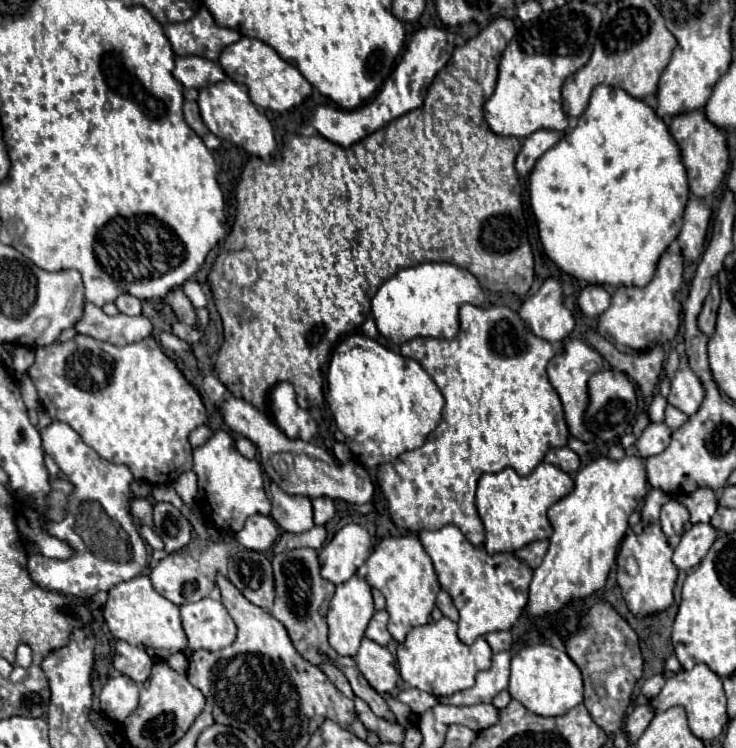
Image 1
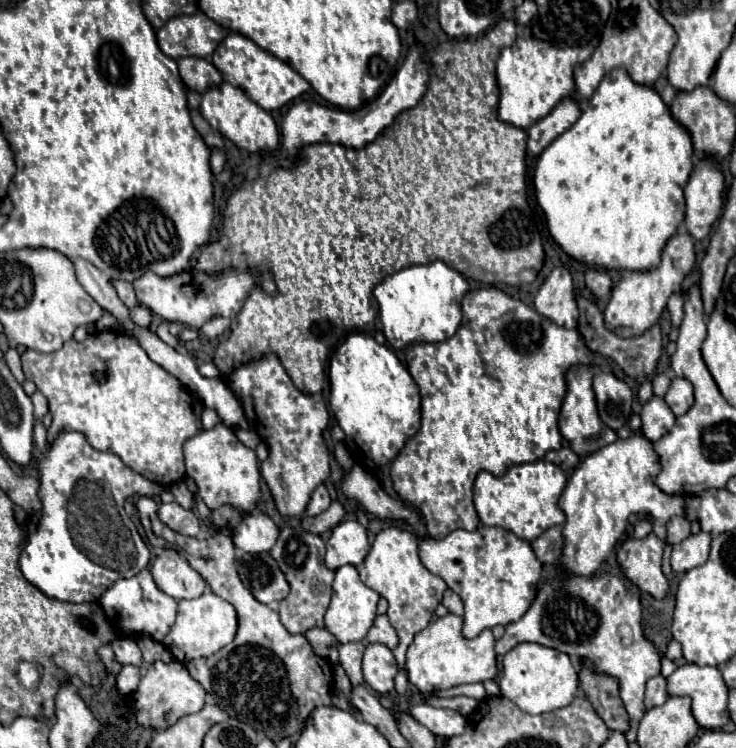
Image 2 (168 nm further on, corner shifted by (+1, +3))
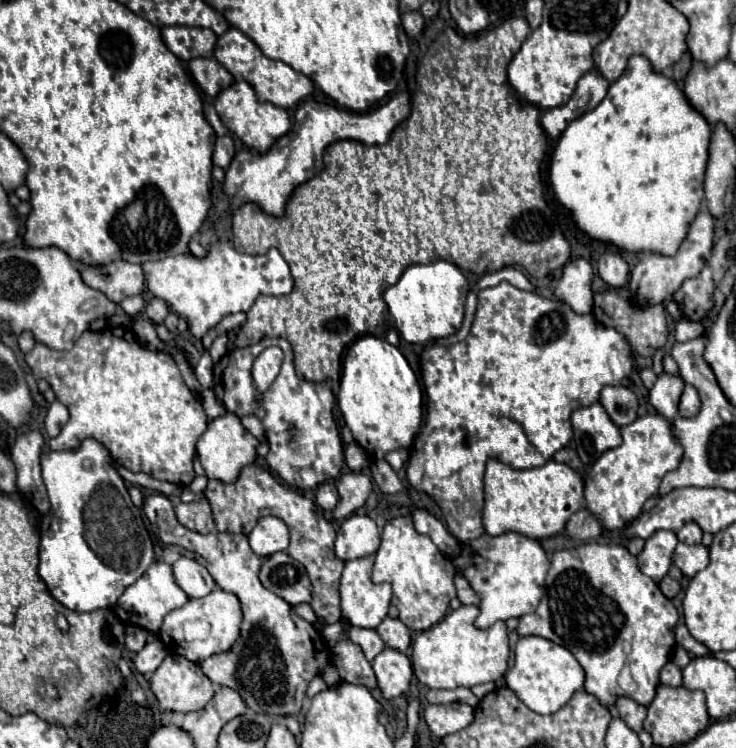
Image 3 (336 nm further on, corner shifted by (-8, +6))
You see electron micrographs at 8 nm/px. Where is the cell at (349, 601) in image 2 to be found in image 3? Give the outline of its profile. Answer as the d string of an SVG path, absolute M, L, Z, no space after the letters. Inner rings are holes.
M355 558L345 562L345 570L341 576L341 614L359 628L377 628L385 618L391 602L391 584L373 584L371 582L371 558Z

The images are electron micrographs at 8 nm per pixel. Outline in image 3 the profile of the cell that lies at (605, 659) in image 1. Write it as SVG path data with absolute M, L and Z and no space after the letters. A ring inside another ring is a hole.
M623 696L623 698L617 700L615 708L617 708L619 718L623 718L623 722L631 730L635 730L635 732L641 732L643 730L643 720L645 720L645 714L647 714L647 708L645 706L641 706L635 700Z

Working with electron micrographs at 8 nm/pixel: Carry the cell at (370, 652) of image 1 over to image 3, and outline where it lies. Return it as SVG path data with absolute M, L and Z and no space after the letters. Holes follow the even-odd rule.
M385 648L373 662L373 670L377 676L377 686L383 698L397 698L409 690L411 684L411 662L403 652L393 648Z

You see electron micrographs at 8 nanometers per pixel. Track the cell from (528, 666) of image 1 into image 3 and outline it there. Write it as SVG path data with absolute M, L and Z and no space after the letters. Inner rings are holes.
M521 636L515 644L515 664L505 672L507 688L511 688L533 712L537 714L553 714L563 708L571 696L583 688L583 668L575 660L575 656L541 636Z

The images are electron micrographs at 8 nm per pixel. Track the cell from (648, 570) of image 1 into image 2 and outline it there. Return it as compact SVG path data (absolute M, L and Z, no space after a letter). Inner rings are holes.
M650 533L644 539L628 537L618 547L618 565L624 577L654 599L664 599L670 589L668 579L662 573L662 553L664 543L656 533Z

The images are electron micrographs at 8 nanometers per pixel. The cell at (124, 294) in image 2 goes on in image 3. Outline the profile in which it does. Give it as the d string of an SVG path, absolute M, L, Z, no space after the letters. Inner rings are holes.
M113 260L105 266L77 264L83 282L105 294L109 300L119 304L127 296L141 294L145 288L145 274L141 264L129 264L127 260Z

